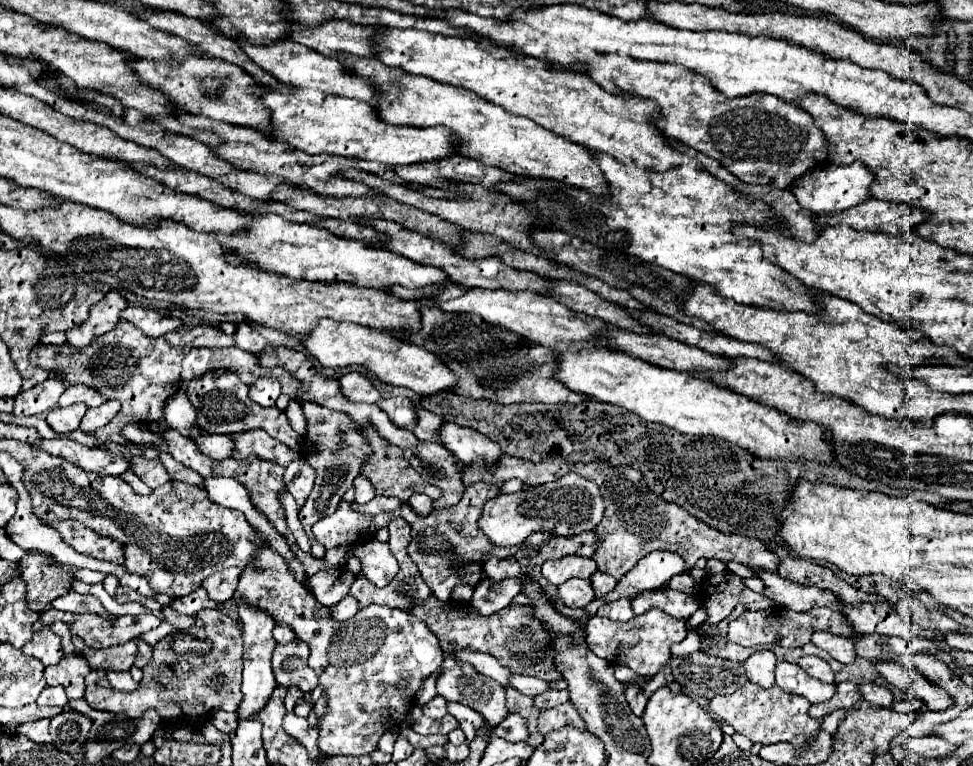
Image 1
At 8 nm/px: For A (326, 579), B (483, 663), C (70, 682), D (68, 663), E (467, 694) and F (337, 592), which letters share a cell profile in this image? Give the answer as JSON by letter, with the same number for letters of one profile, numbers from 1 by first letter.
{"A":1,"B":2,"C":3,"D":3,"E":4,"F":1}

